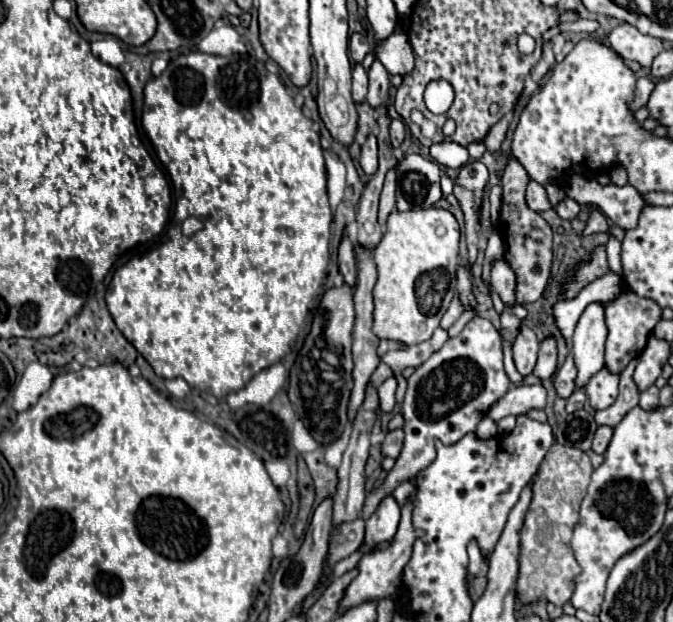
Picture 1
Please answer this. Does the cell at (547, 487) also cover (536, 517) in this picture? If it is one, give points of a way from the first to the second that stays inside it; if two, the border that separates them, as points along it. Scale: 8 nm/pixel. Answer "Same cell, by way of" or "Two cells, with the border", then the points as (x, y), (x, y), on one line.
Same cell, by way of (537, 510)

